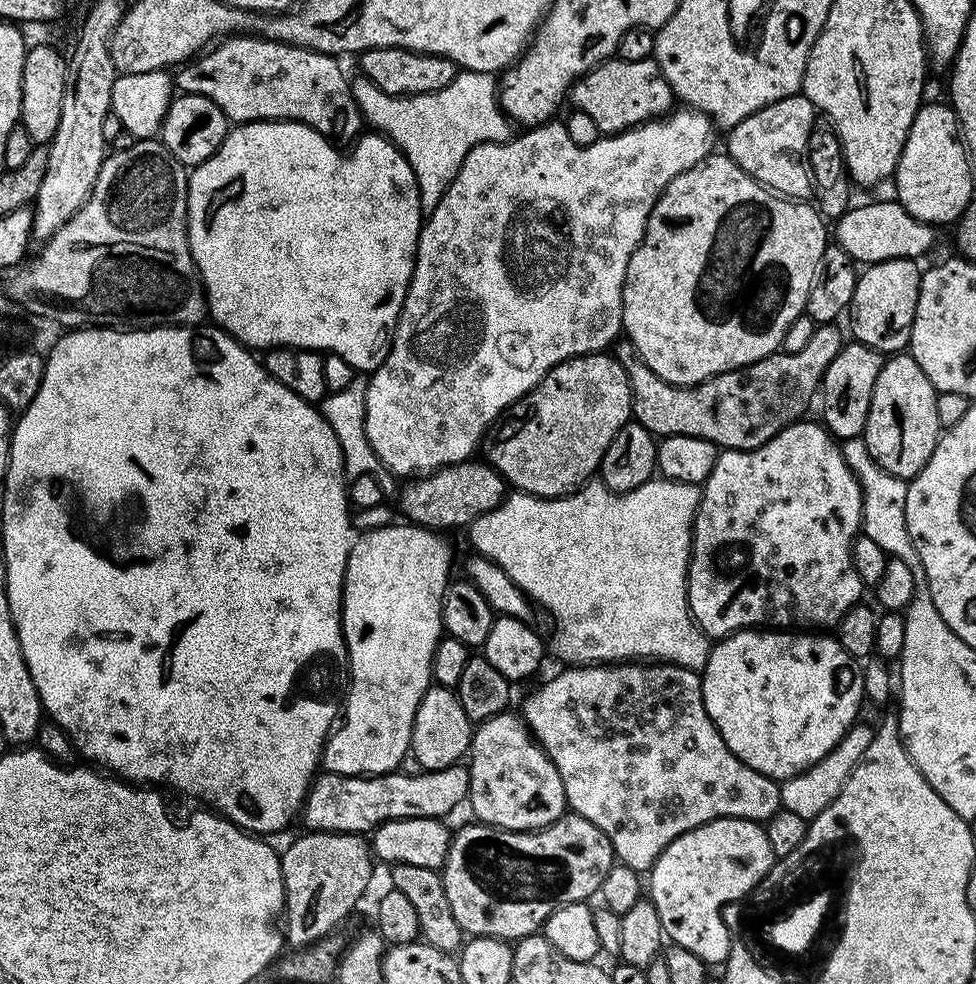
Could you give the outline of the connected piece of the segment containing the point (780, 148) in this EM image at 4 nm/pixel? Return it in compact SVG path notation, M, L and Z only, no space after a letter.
M802 94L782 98L734 125L727 133L726 152L737 166L765 188L797 202L807 201L812 196L812 177L806 153L810 130L817 115L812 103Z

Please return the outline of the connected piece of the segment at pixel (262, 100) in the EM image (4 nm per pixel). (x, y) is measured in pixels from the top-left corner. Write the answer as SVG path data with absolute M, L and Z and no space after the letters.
M233 34L209 47L199 58L193 58L179 69L178 88L184 94L198 94L210 98L227 114L229 121L241 124L257 122L295 122L306 124L333 141L355 141L361 135L362 117L354 102L354 94L349 77L344 77L340 69L341 61L324 52L311 52L309 48L299 48L293 44L283 44L277 40L265 40L263 36Z

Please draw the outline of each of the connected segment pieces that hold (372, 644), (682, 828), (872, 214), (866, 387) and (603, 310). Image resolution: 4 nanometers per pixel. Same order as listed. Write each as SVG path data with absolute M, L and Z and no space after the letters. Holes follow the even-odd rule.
M399 522L400 524L384 524L381 528L372 528L355 537L352 549L346 562L346 574L344 575L344 599L340 620L344 623L344 641L348 647L348 671L350 683L346 688L346 699L342 704L342 719L338 727L329 735L324 744L322 757L323 771L342 774L343 776L380 776L383 772L394 772L401 767L400 764L409 755L412 747L412 723L414 714L422 702L424 692L433 683L432 659L439 646L444 632L444 593L448 591L448 585L452 576L452 548L443 540L439 531L431 528L422 528L411 522Z
M617 662L614 664L590 664L587 666L568 666L557 676L552 676L533 696L524 700L524 712L522 719L528 725L529 732L536 738L537 744L554 762L558 774L564 783L564 799L567 807L573 813L598 826L606 838L610 838L612 851L615 859L621 864L632 867L639 874L644 874L651 869L654 861L682 834L694 830L703 824L709 824L711 820L724 820L728 816L734 816L738 820L754 820L766 822L775 812L779 812L780 806L780 784L771 780L769 776L758 774L750 766L746 766L726 746L722 734L714 726L710 714L706 714L704 695L700 685L701 677L693 669L683 668L677 664L666 664L663 662Z
M895 199L880 200L877 204L860 204L849 207L834 224L834 240L857 265L867 266L894 258L916 260L932 248L937 229L914 218Z
M854 340L845 343L839 354L835 356L834 362L826 366L824 380L820 383L820 392L822 397L824 396L822 423L833 437L845 440L859 437L863 433L874 384L878 380L878 374L881 373L885 359L883 353Z
M687 106L681 107L679 110L673 111L671 114L657 118L655 120L648 121L647 124L640 124L637 128L629 128L627 132L618 132L615 134L605 135L599 140L595 140L590 146L578 146L574 142L570 142L570 134L566 134L563 123L549 122L547 124L541 124L534 128L521 131L520 133L513 135L511 140L506 141L504 144L479 144L474 146L466 154L466 158L462 162L462 166L458 170L458 174L450 182L450 186L446 190L446 194L438 202L438 206L432 213L423 221L420 229L420 241L416 247L416 265L412 271L412 281L408 287L408 293L404 299L404 305L400 311L400 317L396 323L396 331L392 333L392 345L388 347L388 353L386 358L382 362L382 366L378 366L376 371L371 373L368 381L368 389L365 392L365 434L368 438L370 446L373 448L373 453L380 459L383 467L389 472L392 471L396 476L404 476L403 478L412 478L417 474L427 474L429 472L437 472L439 468L445 468L451 464L460 464L462 461L469 459L473 455L472 452L476 447L481 447L482 441L489 435L490 429L508 412L513 404L517 400L523 399L525 395L532 388L538 386L539 382L551 370L556 364L562 363L564 360L568 360L574 356L584 356L588 353L603 353L609 346L617 343L618 337L621 335L622 327L621 320L623 318L623 280L626 278L627 263L630 260L630 256L634 254L634 250L642 242L644 231L646 230L647 220L650 218L651 211L654 210L655 204L658 202L663 191L666 190L667 184L675 178L676 175L682 174L683 171L690 170L696 163L702 162L713 151L712 147L712 132L714 133L714 125L711 120L702 112L695 111ZM552 244L580 244L580 281L572 288L572 297L567 296L568 292L568 280L564 276L560 276L564 272L564 268L560 264L556 264L551 268L548 265L548 259L552 256Z

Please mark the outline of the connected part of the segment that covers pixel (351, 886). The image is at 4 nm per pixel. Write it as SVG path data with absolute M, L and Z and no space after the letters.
M311 830L305 831L303 834L305 836L298 837L280 856L280 869L282 870L282 878L284 879L284 912L286 913L286 920L288 916L288 936L286 932L286 940L287 943L289 940L293 944L291 947L296 950L307 948L309 944L314 944L317 940L322 940L325 936L335 933L339 929L336 927L351 914L352 907L363 898L364 891L367 890L368 883L372 880L372 864L374 865L372 849L369 841L363 835L350 832L314 832Z

